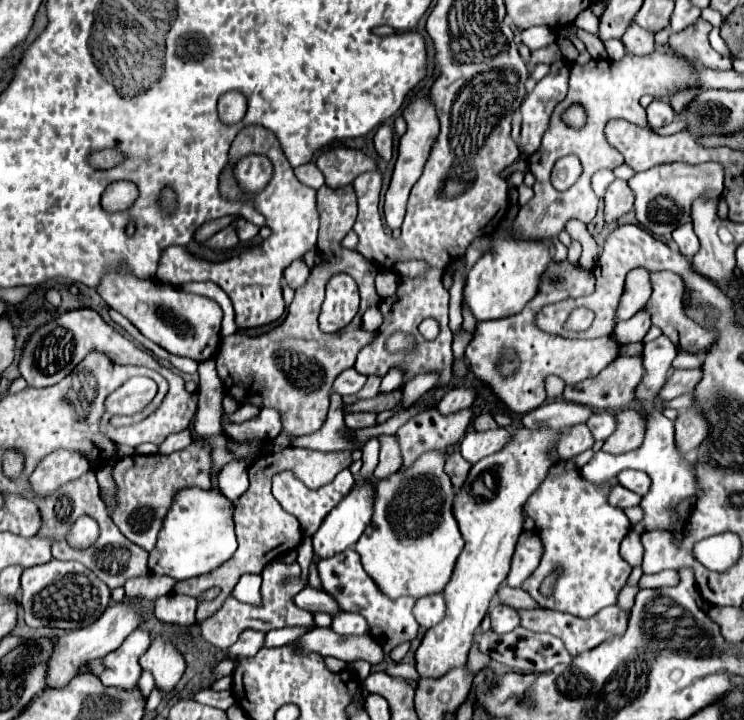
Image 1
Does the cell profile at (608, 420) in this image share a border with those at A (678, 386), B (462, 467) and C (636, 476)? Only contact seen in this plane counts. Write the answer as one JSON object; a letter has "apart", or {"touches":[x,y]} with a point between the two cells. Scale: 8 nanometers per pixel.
{"A":"apart","B":"apart","C":"apart"}

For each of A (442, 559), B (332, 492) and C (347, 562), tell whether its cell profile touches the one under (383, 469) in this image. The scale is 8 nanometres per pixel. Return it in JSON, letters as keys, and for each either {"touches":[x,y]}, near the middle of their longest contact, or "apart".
{"A":{"touches":[387,476]},"B":"apart","C":"apart"}

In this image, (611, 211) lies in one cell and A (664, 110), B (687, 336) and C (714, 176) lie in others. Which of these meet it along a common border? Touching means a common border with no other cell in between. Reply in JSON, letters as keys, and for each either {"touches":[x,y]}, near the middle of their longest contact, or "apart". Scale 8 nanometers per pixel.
{"A":"apart","B":"apart","C":{"touches":[633,193]}}

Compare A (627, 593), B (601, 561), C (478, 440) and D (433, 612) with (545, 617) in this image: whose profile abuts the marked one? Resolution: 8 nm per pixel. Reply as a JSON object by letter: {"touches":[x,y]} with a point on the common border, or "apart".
{"A":{"touches":[621,609]},"B":{"touches":[574,615]},"C":"apart","D":"apart"}

